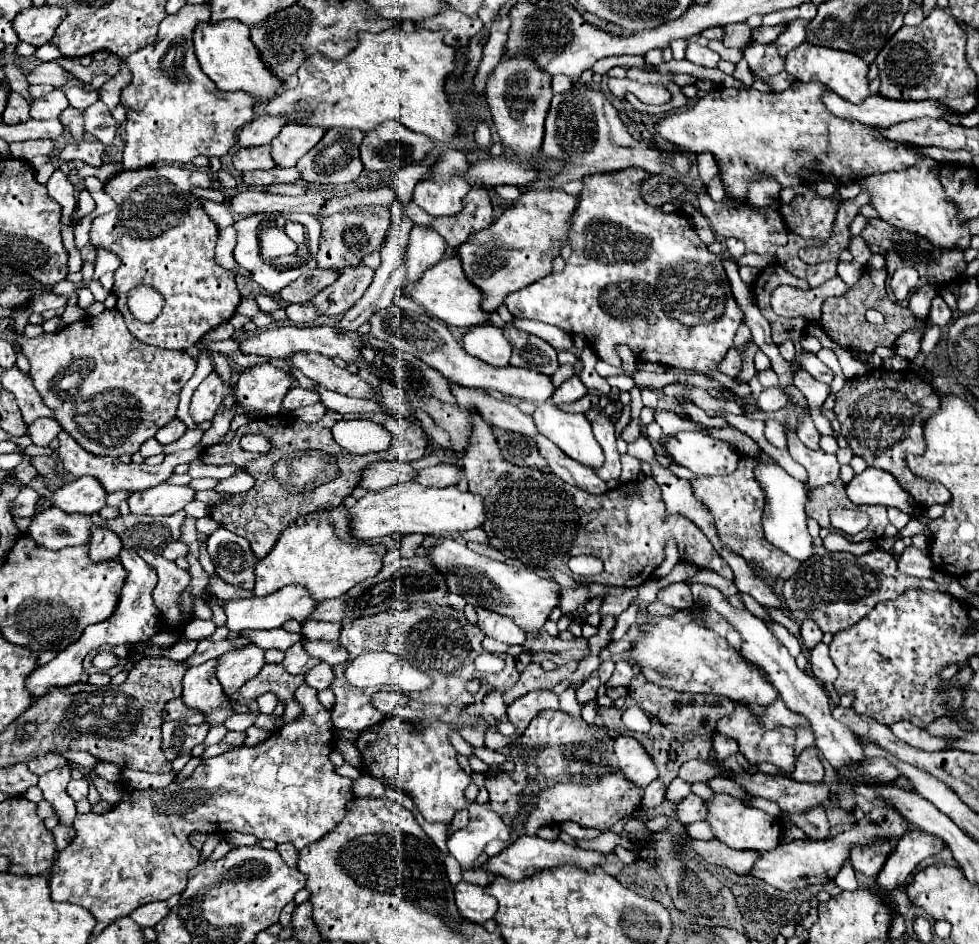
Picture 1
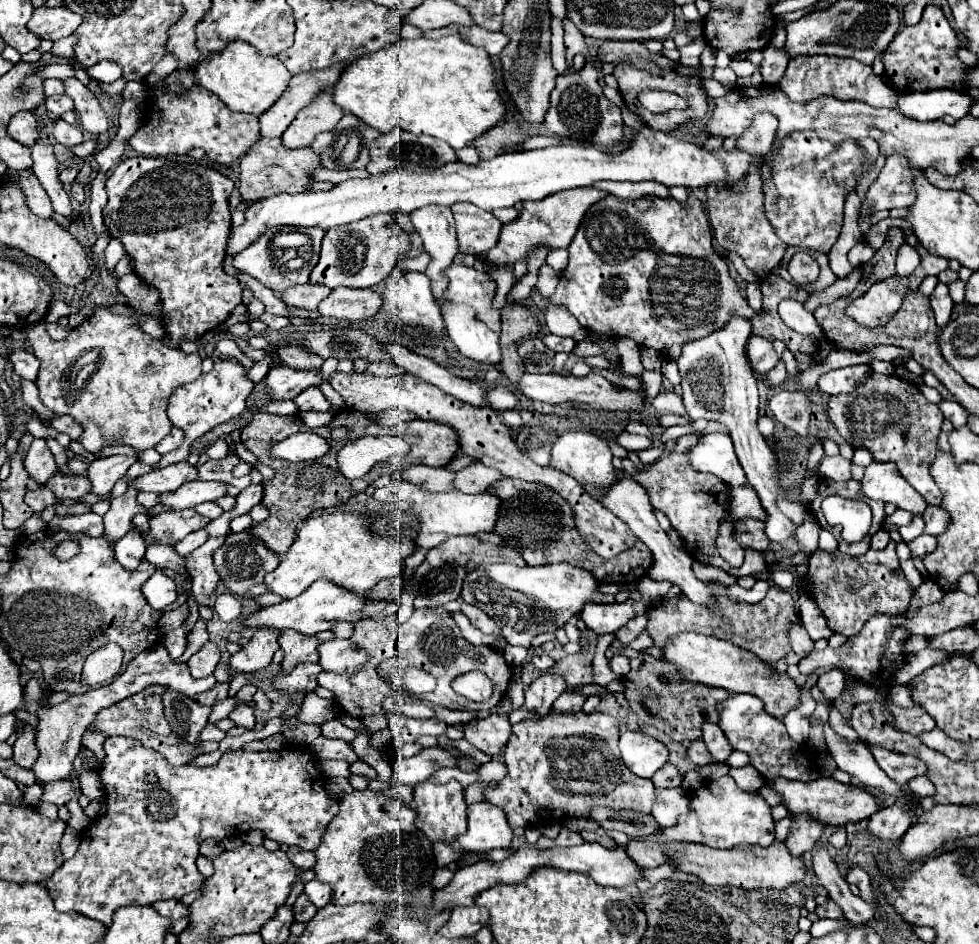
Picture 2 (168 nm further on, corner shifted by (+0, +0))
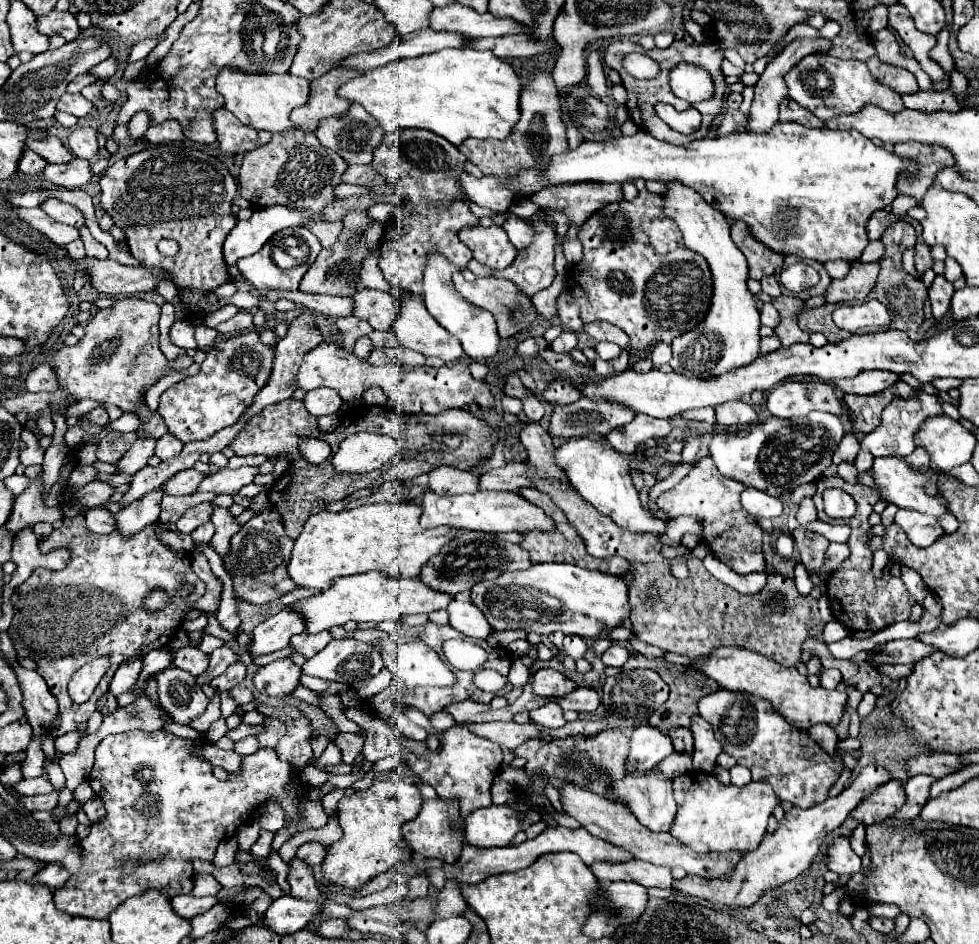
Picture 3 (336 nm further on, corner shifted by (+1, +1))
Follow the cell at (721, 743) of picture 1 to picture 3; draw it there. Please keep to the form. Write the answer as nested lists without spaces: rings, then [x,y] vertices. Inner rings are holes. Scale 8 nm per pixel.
[[[692,717],[690,731],[694,735],[694,769],[710,773],[716,767],[716,757],[722,753],[720,741],[716,741],[712,727],[700,717]]]

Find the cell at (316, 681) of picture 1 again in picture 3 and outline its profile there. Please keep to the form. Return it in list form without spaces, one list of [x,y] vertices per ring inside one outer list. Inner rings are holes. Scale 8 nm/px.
[[[280,659],[260,667],[254,675],[254,687],[260,693],[268,693],[272,697],[286,697],[300,685],[300,667],[294,665],[292,659]]]

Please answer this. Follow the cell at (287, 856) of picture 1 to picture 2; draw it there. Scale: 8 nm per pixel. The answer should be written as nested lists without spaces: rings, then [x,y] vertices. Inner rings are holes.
[[[289,846],[287,858],[289,858],[295,866],[301,866],[301,870],[311,870],[313,864],[315,864],[315,854],[313,854],[313,852],[307,852],[307,850],[301,850],[301,848],[297,848],[297,846]]]

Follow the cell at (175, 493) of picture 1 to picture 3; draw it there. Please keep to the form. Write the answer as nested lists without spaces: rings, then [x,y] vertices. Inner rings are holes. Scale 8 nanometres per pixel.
[[[240,467],[240,469],[220,469],[212,475],[208,475],[198,491],[214,491],[218,495],[232,495],[238,493],[244,485],[252,483],[258,475],[258,467]]]

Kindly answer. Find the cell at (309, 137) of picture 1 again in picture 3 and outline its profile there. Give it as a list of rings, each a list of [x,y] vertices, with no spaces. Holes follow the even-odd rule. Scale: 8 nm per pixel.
[[[334,67],[324,77],[314,79],[310,83],[310,99],[308,99],[308,103],[304,107],[294,109],[290,119],[302,131],[314,131],[322,119],[340,117],[340,115],[348,113],[350,101],[338,97],[338,87],[342,83],[346,83],[348,79],[360,77],[360,75],[364,75],[364,71]]]

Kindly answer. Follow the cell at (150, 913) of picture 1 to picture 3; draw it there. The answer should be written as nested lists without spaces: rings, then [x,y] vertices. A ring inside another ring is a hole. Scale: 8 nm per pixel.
[[[176,895],[176,897],[172,897],[174,911],[184,919],[192,919],[196,915],[202,915],[202,913],[210,911],[216,903],[218,903],[216,897],[194,897],[194,895]]]

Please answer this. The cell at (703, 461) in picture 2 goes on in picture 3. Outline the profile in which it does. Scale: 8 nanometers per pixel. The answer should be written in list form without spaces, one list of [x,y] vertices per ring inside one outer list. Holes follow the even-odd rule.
[[[812,411],[806,417],[796,417],[792,421],[768,417],[766,421],[748,425],[746,429],[714,433],[710,453],[724,477],[752,485],[772,497],[782,497],[786,491],[792,491],[802,483],[816,481],[832,467],[832,455],[844,433],[840,417],[824,411]]]

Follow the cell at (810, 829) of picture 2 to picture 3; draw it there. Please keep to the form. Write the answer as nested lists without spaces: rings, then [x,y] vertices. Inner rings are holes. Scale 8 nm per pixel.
[[[868,765],[852,781],[852,785],[848,785],[838,797],[826,799],[824,803],[814,805],[810,809],[792,807],[784,815],[784,819],[778,823],[778,829],[774,833],[764,835],[760,849],[744,853],[744,857],[736,865],[734,873],[730,873],[728,877],[704,879],[704,877],[696,877],[696,875],[686,875],[680,881],[672,881],[672,887],[686,895],[704,899],[716,907],[752,907],[760,899],[760,895],[764,895],[766,891],[780,887],[780,885],[796,879],[800,873],[804,873],[812,865],[824,837],[830,831],[834,831],[836,827],[840,827],[846,821],[846,817],[850,815],[850,811],[856,809],[856,805],[860,805],[860,801],[864,801],[874,789],[878,789],[880,785],[884,785],[888,781],[890,781],[890,773],[884,767]]]

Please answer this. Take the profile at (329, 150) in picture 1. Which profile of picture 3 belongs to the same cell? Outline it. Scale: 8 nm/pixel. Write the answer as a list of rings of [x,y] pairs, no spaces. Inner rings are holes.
[[[356,103],[344,117],[328,117],[316,129],[320,143],[338,151],[348,165],[368,165],[374,157],[376,145],[382,141],[382,135],[384,129],[380,129],[380,123]]]

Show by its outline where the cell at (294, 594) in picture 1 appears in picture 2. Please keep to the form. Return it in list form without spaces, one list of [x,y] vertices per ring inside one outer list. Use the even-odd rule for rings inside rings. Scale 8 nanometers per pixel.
[[[317,580],[301,596],[283,600],[283,602],[273,604],[273,606],[265,606],[247,618],[239,618],[239,624],[241,626],[269,626],[269,628],[277,628],[277,630],[293,628],[301,634],[313,636],[321,630],[329,630],[339,620],[347,620],[347,622],[361,620],[363,618],[363,614],[361,614],[363,606],[365,606],[363,594],[347,592],[345,588],[339,588],[339,586],[331,584],[329,580]]]

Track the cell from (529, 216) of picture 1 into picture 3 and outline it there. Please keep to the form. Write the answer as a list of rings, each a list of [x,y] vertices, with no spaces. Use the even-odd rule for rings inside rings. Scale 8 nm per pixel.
[[[584,181],[580,185],[552,185],[552,189],[542,189],[532,197],[532,201],[542,205],[554,205],[558,199],[568,201],[564,213],[570,217],[572,225],[582,225],[592,213],[596,213],[604,205],[620,201],[622,185],[594,181]]]

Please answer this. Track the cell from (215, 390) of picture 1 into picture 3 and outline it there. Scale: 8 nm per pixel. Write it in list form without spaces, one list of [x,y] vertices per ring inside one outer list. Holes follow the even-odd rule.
[[[248,331],[244,335],[218,341],[206,353],[198,375],[188,377],[162,393],[158,413],[162,415],[168,433],[178,437],[182,443],[202,441],[220,429],[234,425],[234,421],[240,421],[248,405],[252,405],[252,397],[268,383],[272,359],[274,347],[264,345],[258,331]]]

